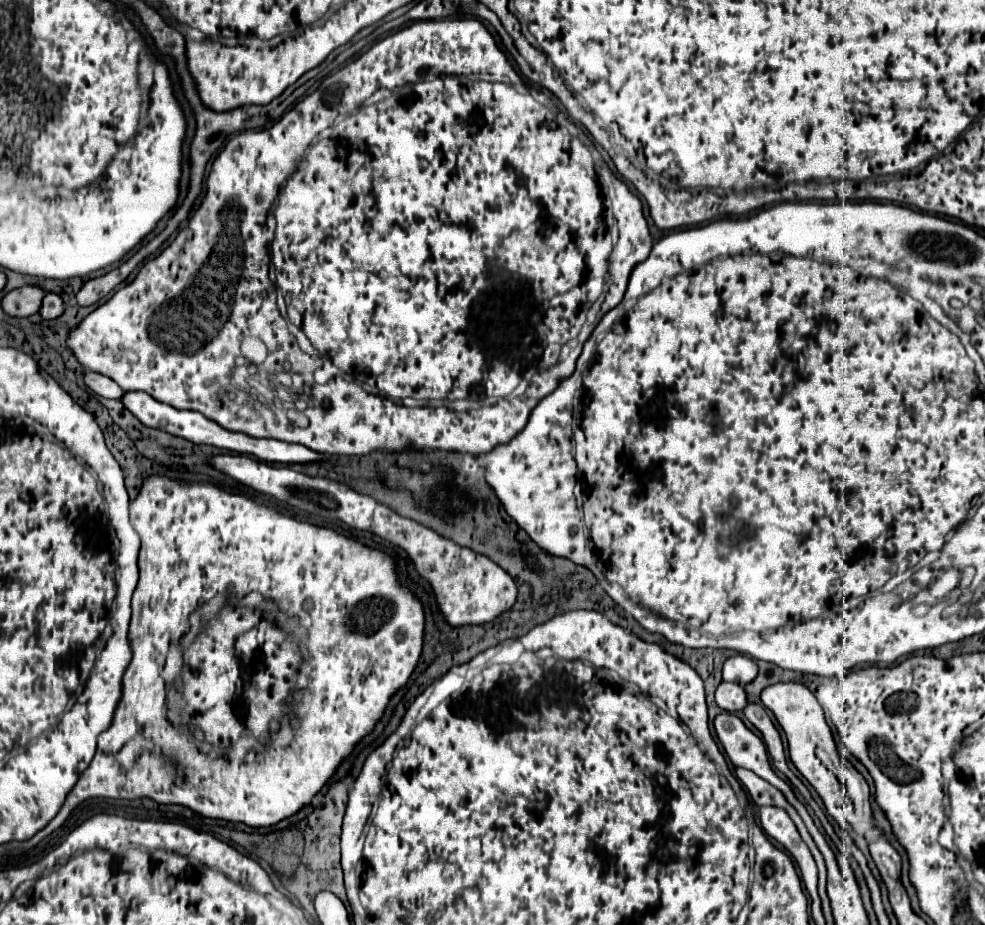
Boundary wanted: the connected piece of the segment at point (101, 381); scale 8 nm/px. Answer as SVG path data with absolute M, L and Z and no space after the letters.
M84 372L84 384L86 384L92 392L96 392L98 396L104 396L104 398L114 398L114 400L118 400L118 398L124 394L124 390L122 390L114 380L110 380L110 378L104 376L104 374Z

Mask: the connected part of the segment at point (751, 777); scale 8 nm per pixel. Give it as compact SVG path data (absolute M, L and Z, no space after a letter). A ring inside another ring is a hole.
M736 768L736 776L738 776L738 780L746 786L750 798L752 798L758 806L780 806L780 808L784 808L784 810L788 812L788 816L794 820L798 832L802 834L802 840L804 840L806 846L810 848L810 852L812 852L812 856L814 856L818 868L824 868L824 858L822 858L818 846L814 844L812 836L808 834L806 824L802 822L802 818L798 816L798 812L792 808L792 804L788 804L788 800L784 800L784 794L782 794L778 788L774 788L772 784L768 784L766 780L760 780L760 776L748 772L746 768Z

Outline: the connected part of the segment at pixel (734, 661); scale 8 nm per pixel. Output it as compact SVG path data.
M736 654L736 656L730 656L724 662L722 672L724 672L724 680L726 682L736 682L740 686L746 686L756 678L758 666L756 666L756 662L752 658Z

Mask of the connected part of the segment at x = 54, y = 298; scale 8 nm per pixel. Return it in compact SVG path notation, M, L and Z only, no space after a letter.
M46 294L38 312L40 312L40 316L42 316L44 320L58 318L58 316L62 314L62 298L60 298L58 294Z

